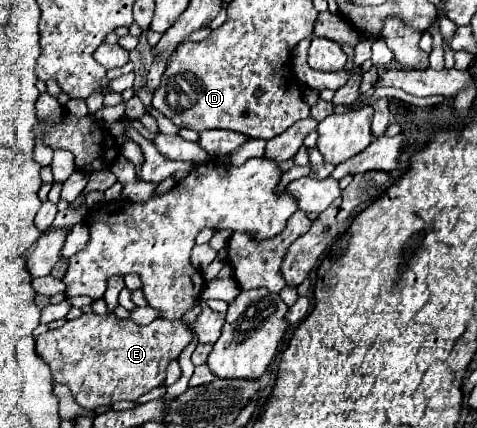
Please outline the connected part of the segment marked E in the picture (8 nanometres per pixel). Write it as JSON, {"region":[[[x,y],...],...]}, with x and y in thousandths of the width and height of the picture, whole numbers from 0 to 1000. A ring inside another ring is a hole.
{"region":[[[189,729],[80,785],[75,822],[105,855],[109,888],[138,897],[172,953],[197,958],[252,935],[289,935],[319,907],[344,897],[352,850],[369,841],[398,799],[403,776],[382,748],[327,743],[294,762],[243,734],[205,738]]]}

